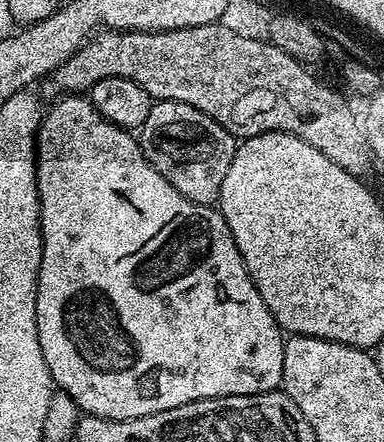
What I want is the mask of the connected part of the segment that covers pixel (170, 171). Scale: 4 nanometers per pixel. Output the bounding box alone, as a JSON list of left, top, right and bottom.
[137,99,237,207]

